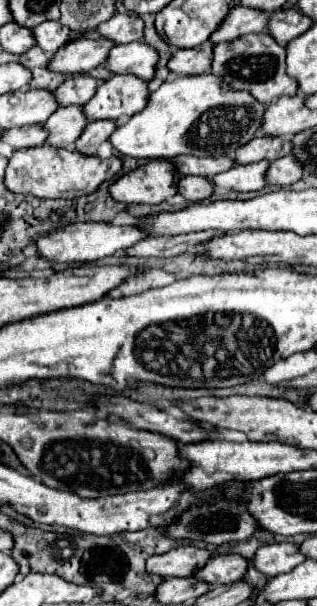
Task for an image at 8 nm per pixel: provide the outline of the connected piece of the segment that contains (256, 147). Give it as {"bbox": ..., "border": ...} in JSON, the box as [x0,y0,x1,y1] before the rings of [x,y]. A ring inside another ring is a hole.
{"bbox":[235,136,291,164],"border":[[[255,136],[251,142],[239,146],[235,152],[235,164],[251,164],[259,160],[277,160],[291,154],[289,140],[283,138],[263,138]]]}

